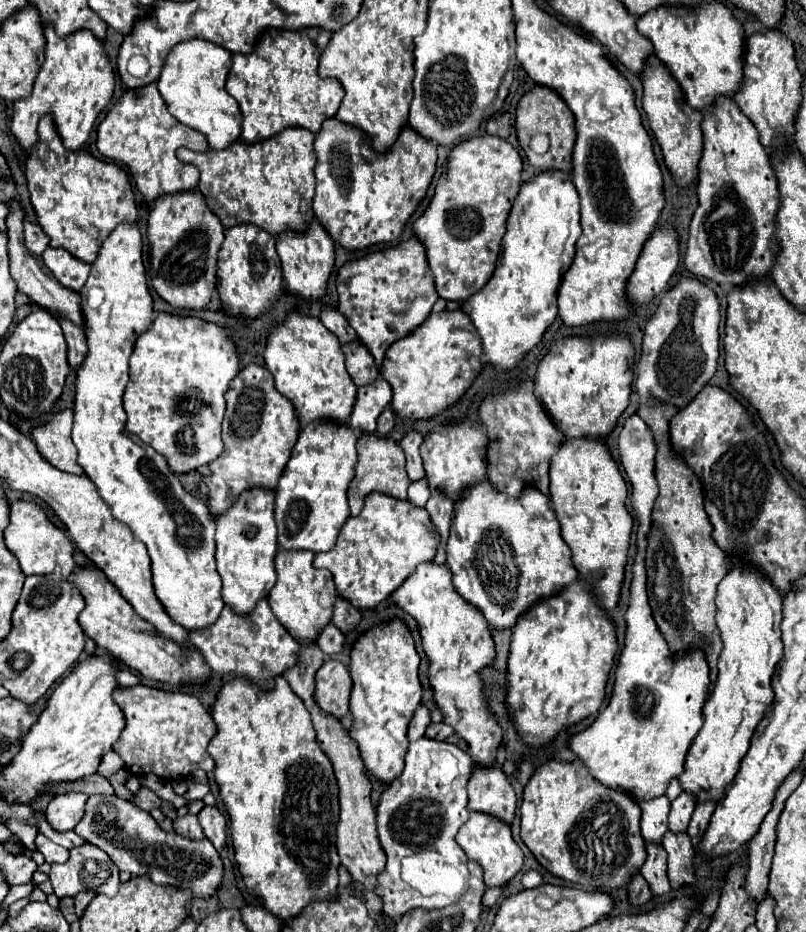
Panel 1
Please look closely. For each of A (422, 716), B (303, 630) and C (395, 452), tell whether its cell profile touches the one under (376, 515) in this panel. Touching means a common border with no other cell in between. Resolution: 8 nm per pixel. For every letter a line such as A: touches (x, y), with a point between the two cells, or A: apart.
A: apart
B: touches (328, 571)
C: touches (377, 492)

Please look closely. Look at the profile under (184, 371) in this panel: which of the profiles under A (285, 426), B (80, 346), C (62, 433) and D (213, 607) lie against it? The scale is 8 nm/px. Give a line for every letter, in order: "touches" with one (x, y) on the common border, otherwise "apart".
A: touches (222, 419)
B: apart
C: apart
D: touches (128, 379)

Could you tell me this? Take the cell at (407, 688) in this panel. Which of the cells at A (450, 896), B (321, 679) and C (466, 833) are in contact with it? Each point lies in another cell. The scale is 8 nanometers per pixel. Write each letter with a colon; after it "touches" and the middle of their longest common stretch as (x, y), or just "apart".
A: touches (403, 765)
B: touches (351, 689)
C: apart

